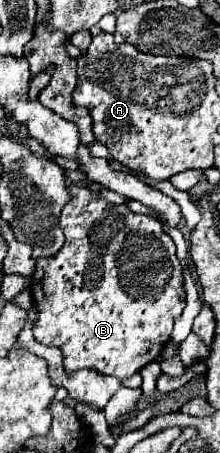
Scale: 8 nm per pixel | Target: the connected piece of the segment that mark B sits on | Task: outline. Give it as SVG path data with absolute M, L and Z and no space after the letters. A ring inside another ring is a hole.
M73 185L71 195L73 199L59 219L65 233L65 245L57 255L37 259L31 277L31 293L39 311L33 335L43 345L55 345L63 351L67 373L95 369L103 375L127 379L161 355L171 339L173 323L185 307L179 299L183 275L175 243L161 229L157 219L137 215L129 207L111 205L95 189Z

